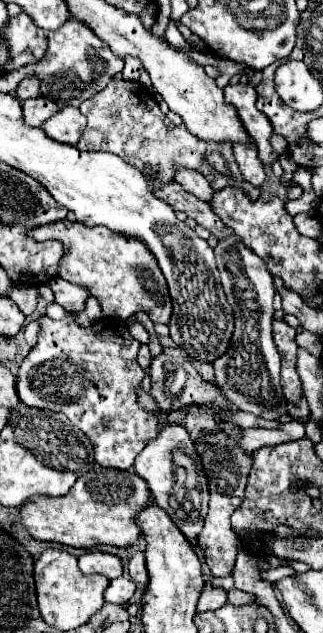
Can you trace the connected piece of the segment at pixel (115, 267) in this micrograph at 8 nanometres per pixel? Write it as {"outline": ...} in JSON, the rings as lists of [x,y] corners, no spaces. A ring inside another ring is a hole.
{"outline":[[[67,219],[37,227],[37,231],[31,231],[31,237],[39,241],[57,239],[65,245],[63,263],[59,265],[59,277],[87,289],[89,295],[99,299],[105,317],[125,321],[137,311],[143,311],[151,317],[153,323],[169,325],[173,311],[169,287],[163,273],[159,271],[159,265],[155,263],[155,257],[137,239],[115,235],[111,229],[101,225],[87,227],[83,223],[73,223]]]}

